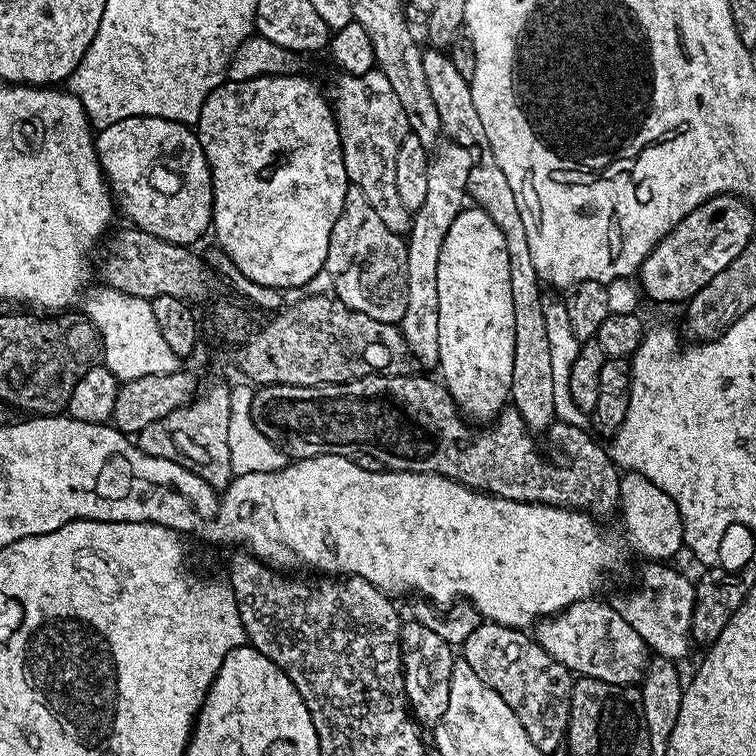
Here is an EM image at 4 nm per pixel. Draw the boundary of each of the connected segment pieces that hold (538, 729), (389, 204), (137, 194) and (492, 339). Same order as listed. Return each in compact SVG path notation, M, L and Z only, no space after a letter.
M481 622L462 645L462 659L514 710L530 742L541 754L561 751L568 734L568 711L572 705L573 673L558 662L527 631Z
M373 70L364 76L343 77L340 93L334 100L336 129L340 132L340 149L344 155L344 165L349 181L355 191L360 192L370 202L382 222L392 232L407 233L410 227L410 209L400 201L398 182L396 181L396 163L398 150L405 136L409 135L408 119L394 94L394 86L379 70Z
M135 116L103 125L95 141L96 157L100 159L100 170L110 185L111 195L118 201L119 211L121 208L135 227L159 240L181 246L192 246L204 231L209 231L212 222L212 171L208 169L200 138L189 125L157 116Z
M482 210L468 211L454 218L438 254L438 372L465 417L491 422L509 403L514 378L510 254L499 226Z

